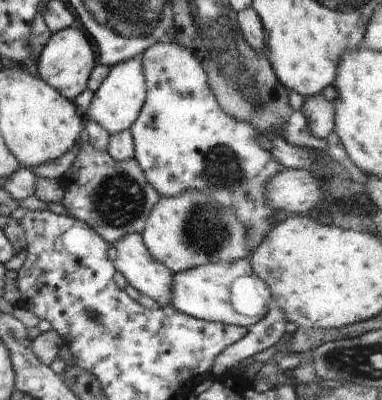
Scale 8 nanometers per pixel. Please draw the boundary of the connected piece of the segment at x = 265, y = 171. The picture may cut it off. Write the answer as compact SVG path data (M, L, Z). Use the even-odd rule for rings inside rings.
M172 40L155 42L143 53L143 70L147 96L130 132L134 141L134 158L147 182L160 197L179 196L187 190L201 190L208 193L219 206L227 210L231 208L231 212L247 226L247 238L251 240L249 250L253 253L277 224L271 218L275 210L267 204L267 184L285 167L259 144L261 133L253 125L239 122L221 110L209 87L207 74L187 48Z

